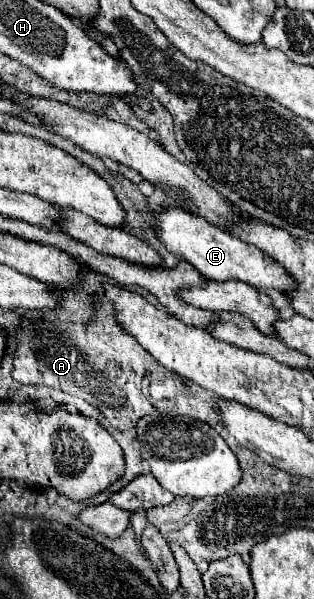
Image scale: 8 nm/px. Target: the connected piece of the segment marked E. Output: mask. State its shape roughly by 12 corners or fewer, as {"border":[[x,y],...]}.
{"border":[[154,213],[168,251],[210,281],[238,279],[284,295],[278,261],[202,217]]}

